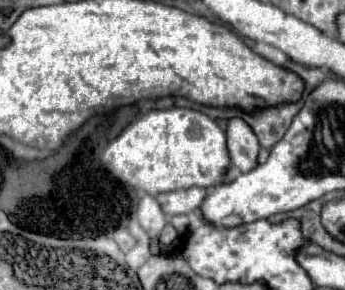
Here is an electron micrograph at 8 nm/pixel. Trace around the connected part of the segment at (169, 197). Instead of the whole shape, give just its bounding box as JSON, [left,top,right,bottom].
[156,187,206,217]

